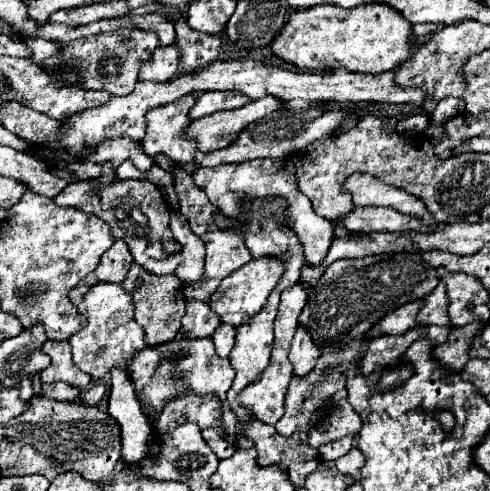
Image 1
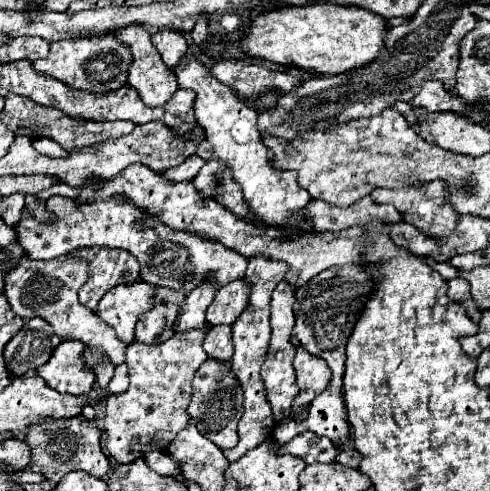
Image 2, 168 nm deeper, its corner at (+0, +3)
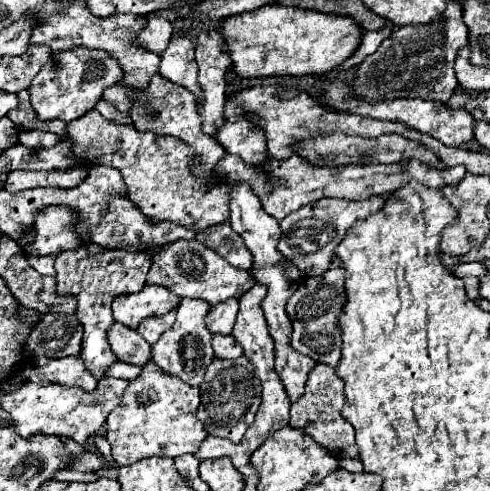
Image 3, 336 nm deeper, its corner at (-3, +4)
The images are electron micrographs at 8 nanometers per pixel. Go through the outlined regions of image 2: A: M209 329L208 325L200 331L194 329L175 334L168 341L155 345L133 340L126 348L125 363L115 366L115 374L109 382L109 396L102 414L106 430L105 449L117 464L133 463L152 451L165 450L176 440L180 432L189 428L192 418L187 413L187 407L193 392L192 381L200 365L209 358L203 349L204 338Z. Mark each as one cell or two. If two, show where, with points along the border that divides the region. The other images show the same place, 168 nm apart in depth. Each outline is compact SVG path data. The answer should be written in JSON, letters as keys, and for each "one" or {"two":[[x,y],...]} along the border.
{"A":{"two":[[125,363],[128,372],[128,386],[122,392],[109,395]]}}

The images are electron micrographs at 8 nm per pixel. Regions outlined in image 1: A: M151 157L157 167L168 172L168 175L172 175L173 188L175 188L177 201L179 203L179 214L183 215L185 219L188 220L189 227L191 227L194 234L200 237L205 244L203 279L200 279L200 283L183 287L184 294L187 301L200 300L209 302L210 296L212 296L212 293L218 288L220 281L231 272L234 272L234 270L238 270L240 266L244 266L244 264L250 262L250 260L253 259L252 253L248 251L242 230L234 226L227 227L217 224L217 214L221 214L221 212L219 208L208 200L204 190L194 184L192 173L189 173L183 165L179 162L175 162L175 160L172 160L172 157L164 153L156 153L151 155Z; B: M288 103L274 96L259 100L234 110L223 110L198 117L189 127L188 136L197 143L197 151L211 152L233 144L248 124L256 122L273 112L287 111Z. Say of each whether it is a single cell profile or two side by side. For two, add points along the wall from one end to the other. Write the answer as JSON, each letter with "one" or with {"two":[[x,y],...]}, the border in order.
{"A":"one","B":"one"}

